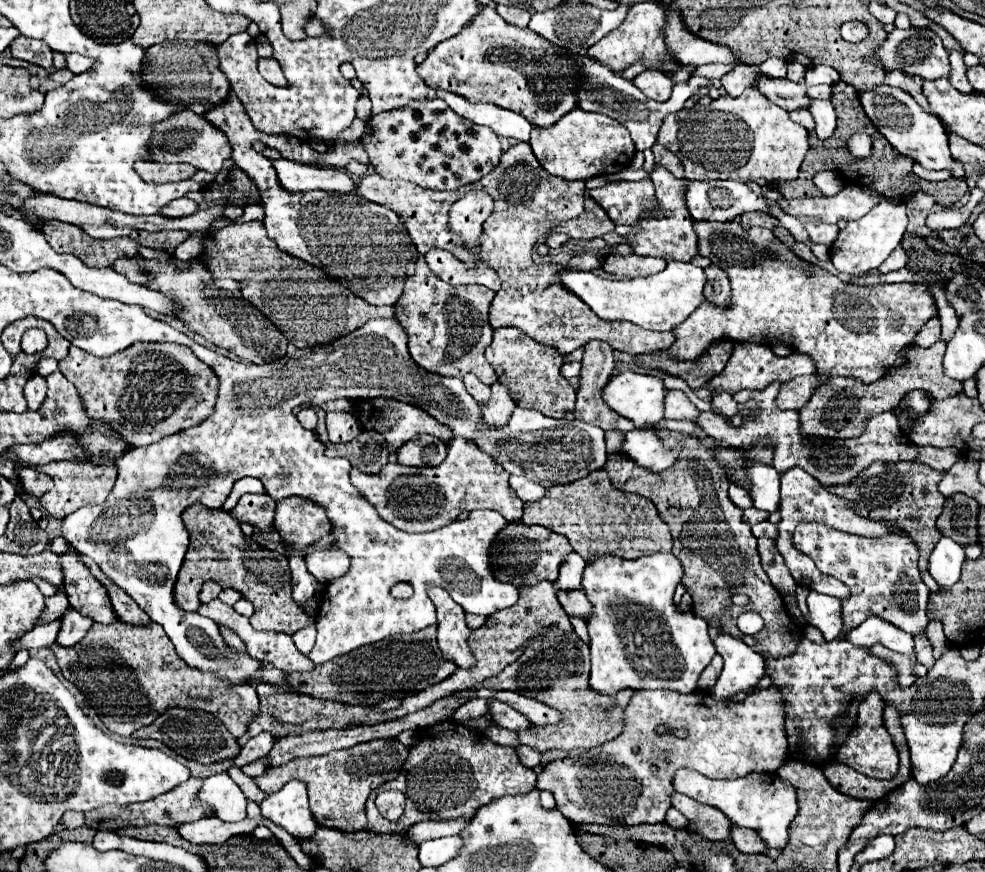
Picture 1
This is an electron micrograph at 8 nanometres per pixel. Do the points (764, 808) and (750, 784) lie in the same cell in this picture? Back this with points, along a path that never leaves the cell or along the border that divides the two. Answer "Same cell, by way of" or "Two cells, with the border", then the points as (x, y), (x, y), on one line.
Same cell, by way of (755, 797)

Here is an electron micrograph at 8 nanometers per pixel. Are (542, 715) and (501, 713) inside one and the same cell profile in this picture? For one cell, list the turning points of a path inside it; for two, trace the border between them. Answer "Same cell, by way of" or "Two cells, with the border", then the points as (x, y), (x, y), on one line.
Two cells, with the border (494, 696), (503, 703), (512, 706), (514, 710), (524, 714), (533, 725)

